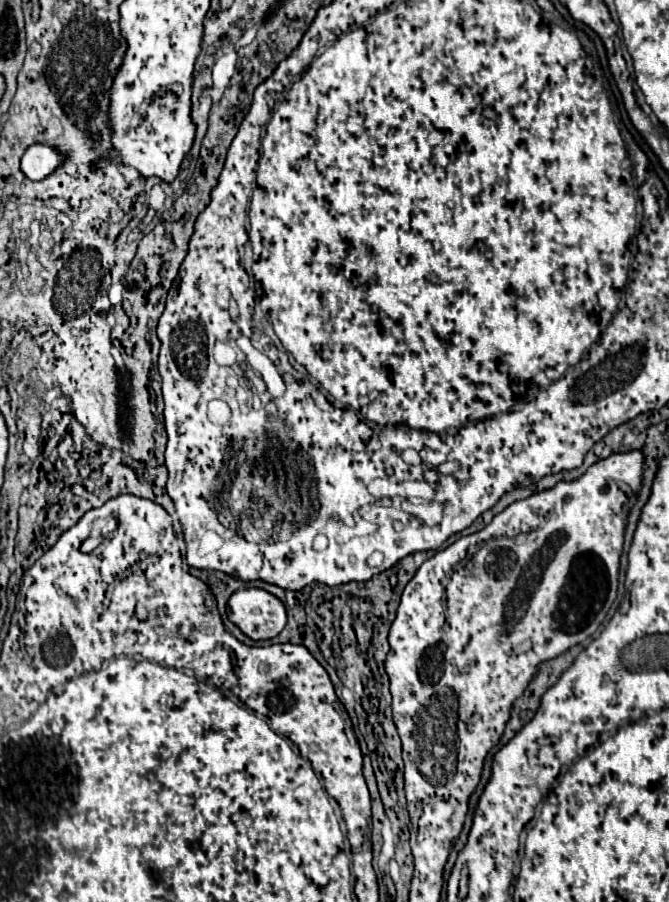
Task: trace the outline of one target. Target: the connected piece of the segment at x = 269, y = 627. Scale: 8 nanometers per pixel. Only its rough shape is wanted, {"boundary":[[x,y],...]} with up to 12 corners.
{"boundary":[[237,590],[229,620],[251,640],[271,640],[287,624],[279,598]]}

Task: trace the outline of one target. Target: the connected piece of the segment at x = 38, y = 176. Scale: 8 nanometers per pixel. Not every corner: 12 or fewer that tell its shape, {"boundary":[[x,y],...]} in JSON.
{"boundary":[[33,144],[21,158],[29,180],[43,180],[67,156],[57,148]]}

